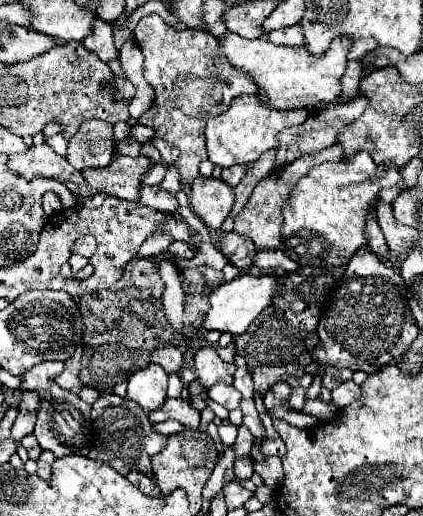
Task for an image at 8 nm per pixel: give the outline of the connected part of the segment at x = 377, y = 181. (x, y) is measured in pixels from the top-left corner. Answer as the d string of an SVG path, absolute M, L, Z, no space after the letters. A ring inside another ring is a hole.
M364 151L364 153L360 153L360 155L356 155L356 157L352 157L352 159L346 159L346 161L340 161L340 163L322 163L322 165L316 165L314 169L310 169L308 171L308 175L306 177L302 177L300 181L298 181L298 185L296 185L296 189L292 191L292 197L288 199L288 205L284 207L284 211L282 211L282 215L284 215L284 229L282 229L282 243L280 243L280 251L284 251L290 259L294 259L296 263L300 263L300 265L314 265L314 267L320 267L320 265L332 265L332 267L346 267L348 265L348 261L350 261L350 257L356 253L356 249L360 249L360 247L366 247L368 245L368 239L364 237L366 235L366 217L368 215L374 215L376 213L376 203L380 201L380 191L384 188L390 188L395 184L403 184L403 178L401 175L401 170L391 164L390 166L385 165L374 165L374 161L372 161L372 157Z

